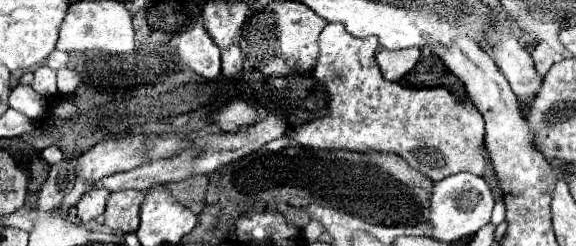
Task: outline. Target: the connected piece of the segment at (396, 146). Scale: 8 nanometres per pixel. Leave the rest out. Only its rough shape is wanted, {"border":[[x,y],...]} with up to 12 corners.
{"border":[[328,23],[312,75],[328,115],[288,129],[310,149],[396,153],[432,181],[484,175],[476,109],[406,89],[378,39]]}

